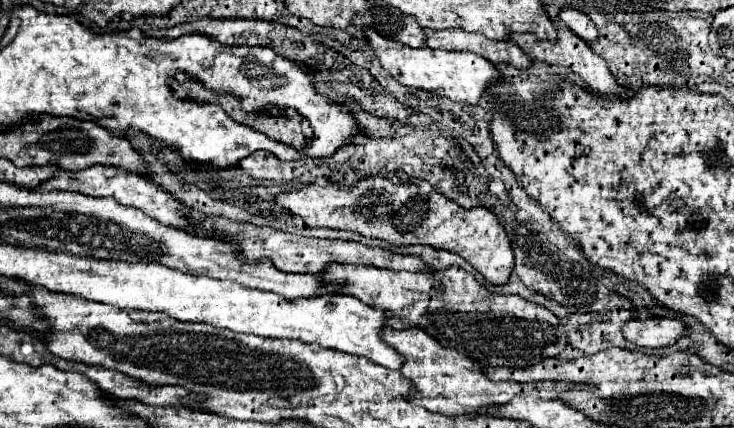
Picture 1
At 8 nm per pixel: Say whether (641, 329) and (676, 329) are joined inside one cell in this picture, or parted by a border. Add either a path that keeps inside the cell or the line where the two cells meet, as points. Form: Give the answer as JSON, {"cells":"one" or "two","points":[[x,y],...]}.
{"cells":"one","points":[[659,331]]}

